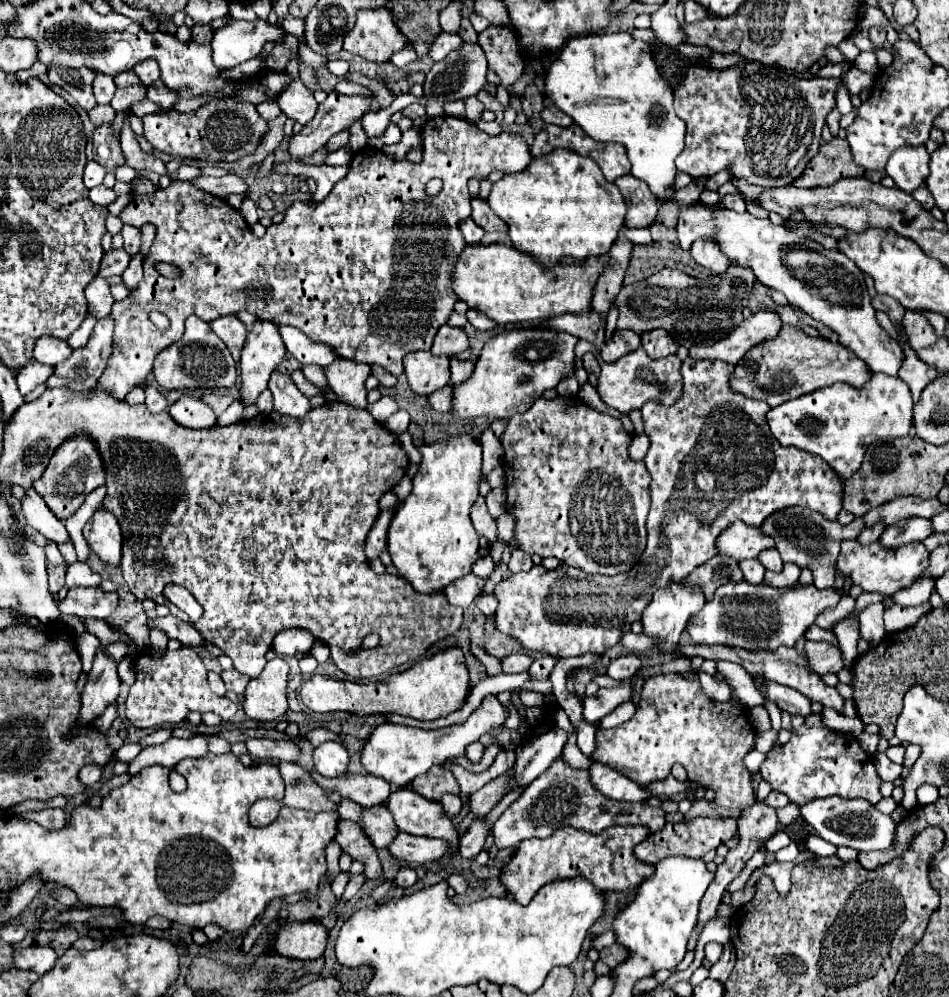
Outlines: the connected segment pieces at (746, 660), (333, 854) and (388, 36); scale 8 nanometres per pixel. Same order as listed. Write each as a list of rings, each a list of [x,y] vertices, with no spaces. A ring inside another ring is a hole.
[[[718,644],[716,646],[680,646],[680,652],[684,656],[702,656],[702,658],[712,658],[712,660],[730,660],[730,662],[738,662],[748,674],[764,674],[768,680],[774,680],[778,684],[784,684],[784,686],[790,686],[794,690],[798,690],[800,694],[804,694],[806,698],[810,698],[812,702],[818,702],[822,706],[828,706],[828,708],[834,708],[838,714],[842,714],[844,710],[844,698],[838,694],[836,688],[832,686],[826,686],[822,682],[820,676],[816,676],[812,672],[812,668],[808,668],[804,664],[804,656],[800,656],[798,648],[778,648],[776,652],[744,652],[742,648],[720,648]]]
[[[333,839],[326,848],[326,861],[328,866],[327,878],[329,882],[332,882],[335,877],[340,873],[339,857],[342,852],[339,844]]]
[[[386,6],[358,10],[354,28],[344,36],[344,50],[370,62],[388,62],[406,44],[408,38],[394,24]]]

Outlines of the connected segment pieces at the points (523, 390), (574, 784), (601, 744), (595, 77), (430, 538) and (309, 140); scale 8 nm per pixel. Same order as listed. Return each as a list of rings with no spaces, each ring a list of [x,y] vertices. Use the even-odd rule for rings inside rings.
[[[520,328],[496,334],[484,344],[472,376],[462,384],[452,386],[452,412],[458,418],[490,416],[494,420],[506,420],[526,412],[544,390],[556,388],[566,374],[574,372],[576,342],[576,336],[540,328]]]
[[[558,758],[552,762],[552,766],[544,774],[540,774],[524,790],[524,794],[516,802],[510,804],[510,808],[494,824],[492,832],[494,832],[496,848],[508,848],[508,846],[518,846],[520,842],[528,838],[546,838],[564,826],[598,834],[616,824],[622,824],[622,826],[644,824],[650,828],[650,832],[656,832],[664,828],[666,812],[662,808],[646,806],[642,802],[630,804],[630,802],[608,800],[606,796],[594,790],[594,786],[590,784],[588,770],[574,770]]]
[[[658,674],[658,676],[650,676],[646,678],[642,692],[640,692],[640,702],[636,708],[636,714],[610,730],[598,728],[596,730],[596,750],[592,752],[590,760],[592,762],[600,762],[600,764],[608,764],[610,768],[624,772],[624,776],[628,776],[630,780],[634,780],[636,784],[648,786],[652,782],[664,780],[674,764],[682,764],[688,772],[690,780],[700,782],[702,786],[710,786],[716,792],[714,802],[722,808],[750,808],[756,802],[754,790],[752,790],[752,782],[750,782],[750,772],[744,768],[744,756],[754,748],[754,730],[748,722],[748,718],[744,716],[744,712],[740,712],[738,708],[734,708],[732,704],[738,702],[734,696],[730,702],[714,702],[710,700],[702,688],[698,678],[684,678],[680,674]]]
[[[616,32],[616,34],[592,34],[592,36],[576,36],[568,40],[568,44],[562,48],[558,60],[552,62],[552,66],[546,72],[546,98],[552,100],[564,114],[572,116],[574,122],[596,142],[618,142],[626,146],[630,164],[632,164],[632,176],[644,180],[652,194],[666,204],[674,200],[676,188],[676,156],[684,148],[684,134],[686,126],[676,116],[672,108],[674,94],[666,80],[660,76],[658,66],[652,58],[652,48],[636,40],[628,32]]]
[[[450,436],[448,440],[438,440],[430,446],[420,446],[422,462],[412,478],[412,492],[406,500],[396,508],[390,528],[388,528],[388,552],[392,556],[392,564],[412,588],[422,594],[436,594],[444,590],[450,582],[472,572],[472,564],[490,552],[490,544],[484,536],[480,536],[470,520],[470,506],[478,496],[480,468],[482,468],[482,448],[480,442],[470,436]]]
[[[330,92],[328,98],[318,106],[318,112],[312,122],[308,122],[300,134],[294,134],[288,144],[288,152],[292,160],[302,162],[304,158],[314,156],[326,142],[342,132],[348,130],[350,124],[362,118],[368,110],[370,100],[362,96],[342,96],[338,92]]]

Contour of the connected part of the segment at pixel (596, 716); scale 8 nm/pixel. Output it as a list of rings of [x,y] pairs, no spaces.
[[[636,676],[634,678],[628,678],[628,680],[622,680],[620,686],[614,686],[614,688],[600,688],[594,696],[586,696],[582,700],[582,706],[584,706],[584,718],[594,724],[598,720],[602,720],[608,712],[612,712],[616,706],[624,704],[624,702],[630,702],[632,700],[632,694],[634,694],[634,684],[636,684]]]

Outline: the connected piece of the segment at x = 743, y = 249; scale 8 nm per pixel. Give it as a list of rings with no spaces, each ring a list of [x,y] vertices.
[[[702,202],[682,206],[674,230],[682,250],[690,250],[698,238],[712,238],[732,264],[750,268],[758,282],[782,292],[790,306],[830,328],[832,334],[838,336],[838,342],[852,348],[852,352],[856,352],[872,372],[884,372],[890,376],[898,374],[904,360],[902,350],[878,324],[864,274],[842,252],[828,250],[790,228],[774,226],[768,218],[756,218],[748,212],[736,214],[726,208],[712,210]]]

